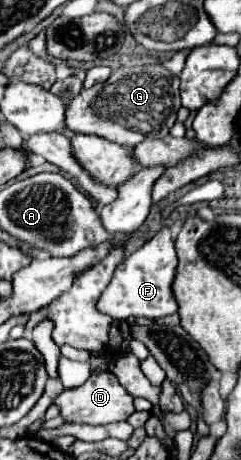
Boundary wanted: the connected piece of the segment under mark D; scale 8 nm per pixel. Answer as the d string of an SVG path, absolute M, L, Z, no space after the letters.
M111 371L93 373L83 385L75 389L63 389L53 403L59 407L65 423L81 423L81 425L107 425L115 421L125 421L133 411L133 397L125 391L119 379Z

